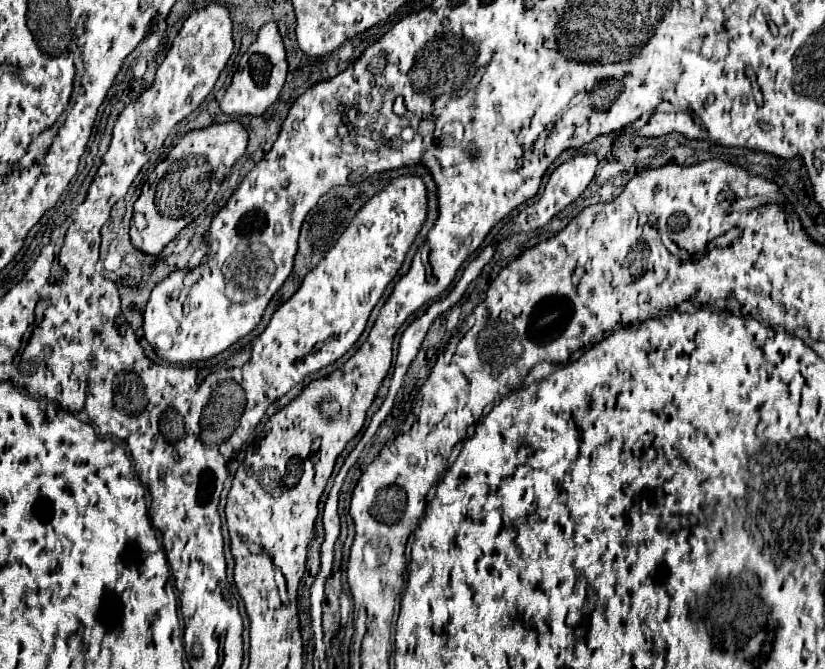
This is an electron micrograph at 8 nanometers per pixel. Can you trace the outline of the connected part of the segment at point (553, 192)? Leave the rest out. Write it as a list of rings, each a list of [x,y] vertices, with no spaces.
[[[586,152],[586,154],[576,154],[572,156],[570,160],[562,162],[548,178],[548,184],[544,188],[544,194],[538,202],[526,206],[516,218],[514,218],[514,224],[520,226],[520,230],[524,232],[530,232],[530,230],[536,230],[536,228],[542,228],[552,216],[556,216],[560,210],[564,210],[570,202],[574,202],[586,188],[588,184],[592,182],[594,178],[594,172],[596,172],[596,166],[598,166],[598,160],[596,160],[596,154],[594,152]]]

